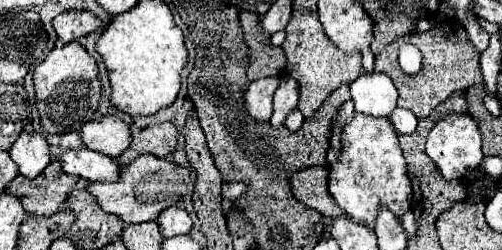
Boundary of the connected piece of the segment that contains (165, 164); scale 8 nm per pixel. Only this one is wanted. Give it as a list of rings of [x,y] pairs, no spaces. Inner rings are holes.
[[[141,155],[137,157],[131,165],[121,169],[121,179],[115,183],[87,183],[85,187],[95,195],[99,205],[107,213],[119,215],[125,225],[133,223],[143,223],[143,221],[155,221],[163,209],[175,205],[181,201],[183,195],[187,195],[187,185],[191,185],[191,171],[169,161],[169,159],[159,159],[155,155]],[[169,175],[177,179],[177,189],[169,185]]]

